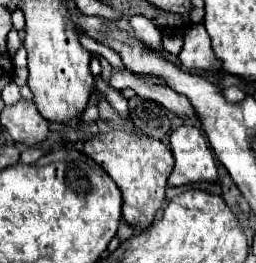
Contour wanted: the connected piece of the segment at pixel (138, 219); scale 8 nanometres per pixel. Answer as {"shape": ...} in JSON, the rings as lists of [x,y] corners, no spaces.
{"shape":[[[97,79],[97,87],[107,97],[111,107],[119,113],[121,127],[109,131],[109,133],[99,133],[97,137],[85,141],[83,151],[93,161],[97,161],[109,173],[109,177],[117,183],[117,187],[121,189],[121,193],[123,193],[123,219],[129,225],[147,227],[147,225],[151,225],[157,209],[161,207],[161,203],[165,199],[167,179],[173,171],[171,149],[167,145],[163,145],[159,139],[145,137],[145,135],[135,131],[135,125],[127,113],[127,99],[119,91],[111,89],[103,79]]]}

